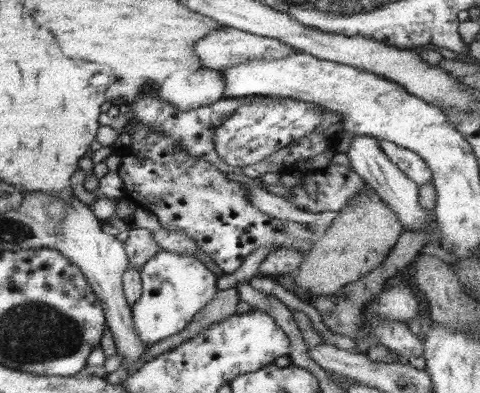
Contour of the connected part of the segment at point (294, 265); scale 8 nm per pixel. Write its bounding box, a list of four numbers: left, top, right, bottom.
[258,248,303,277]

